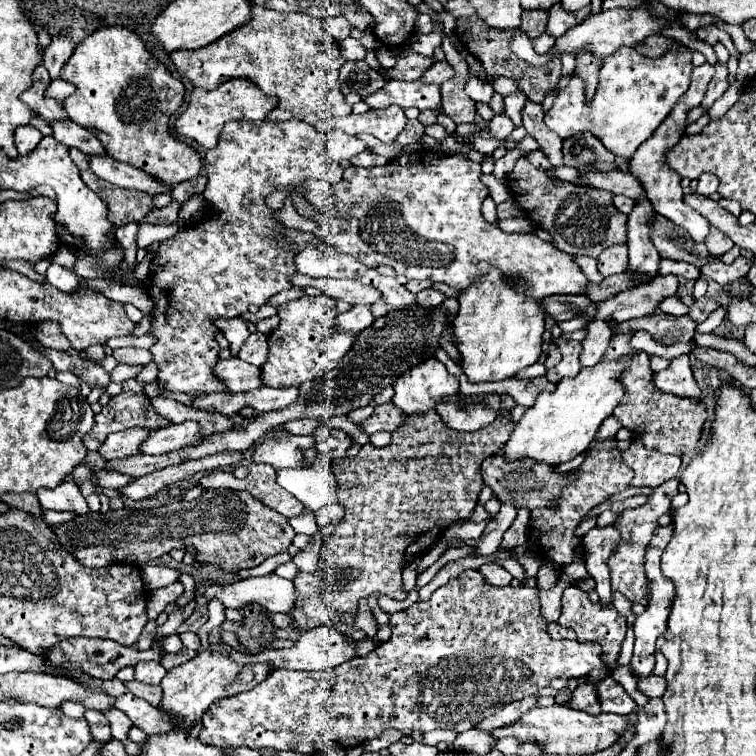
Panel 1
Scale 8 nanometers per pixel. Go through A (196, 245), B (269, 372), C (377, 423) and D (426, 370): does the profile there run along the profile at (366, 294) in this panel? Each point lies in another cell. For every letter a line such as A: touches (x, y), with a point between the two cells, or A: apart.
A: touches (290, 278)
B: touches (329, 295)
C: apart
D: apart

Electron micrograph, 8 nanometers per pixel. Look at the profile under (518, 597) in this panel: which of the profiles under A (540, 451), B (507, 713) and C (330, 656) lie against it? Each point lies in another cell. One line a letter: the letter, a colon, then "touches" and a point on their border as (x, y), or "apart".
A: apart
B: touches (502, 706)
C: touches (315, 670)

